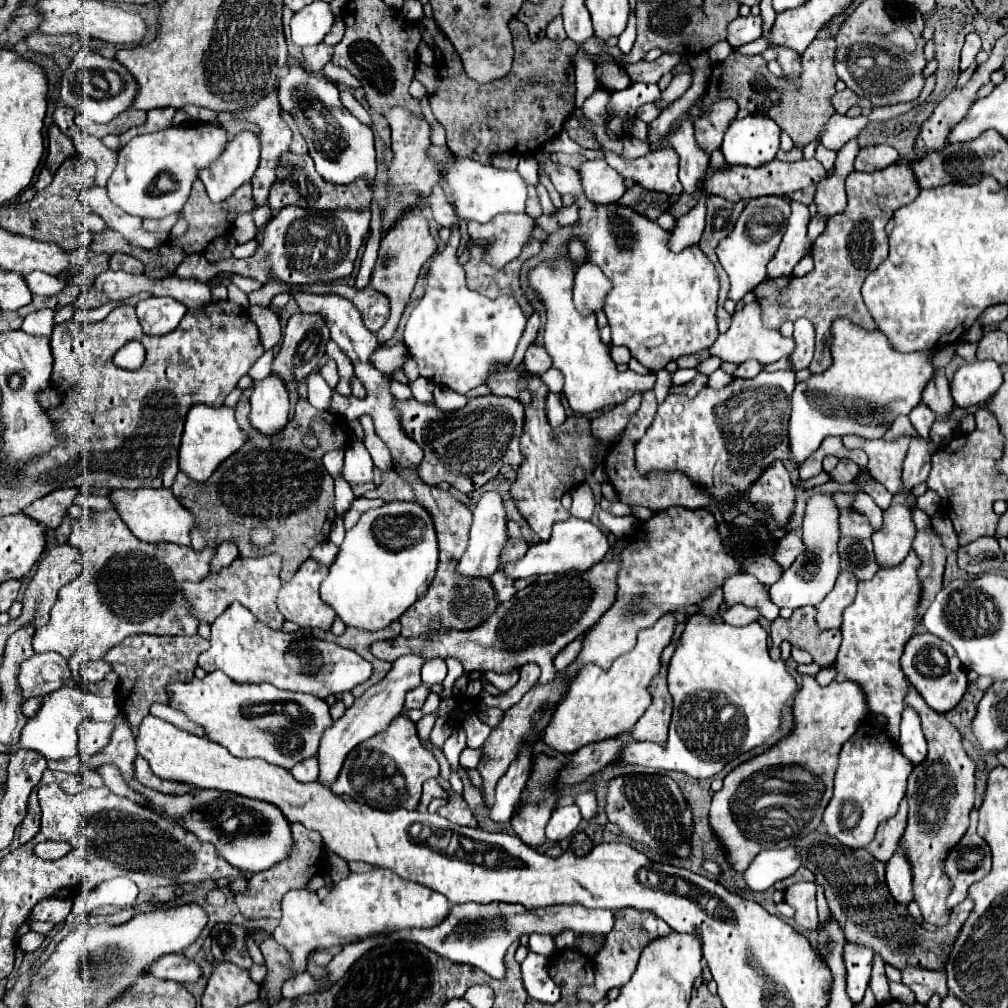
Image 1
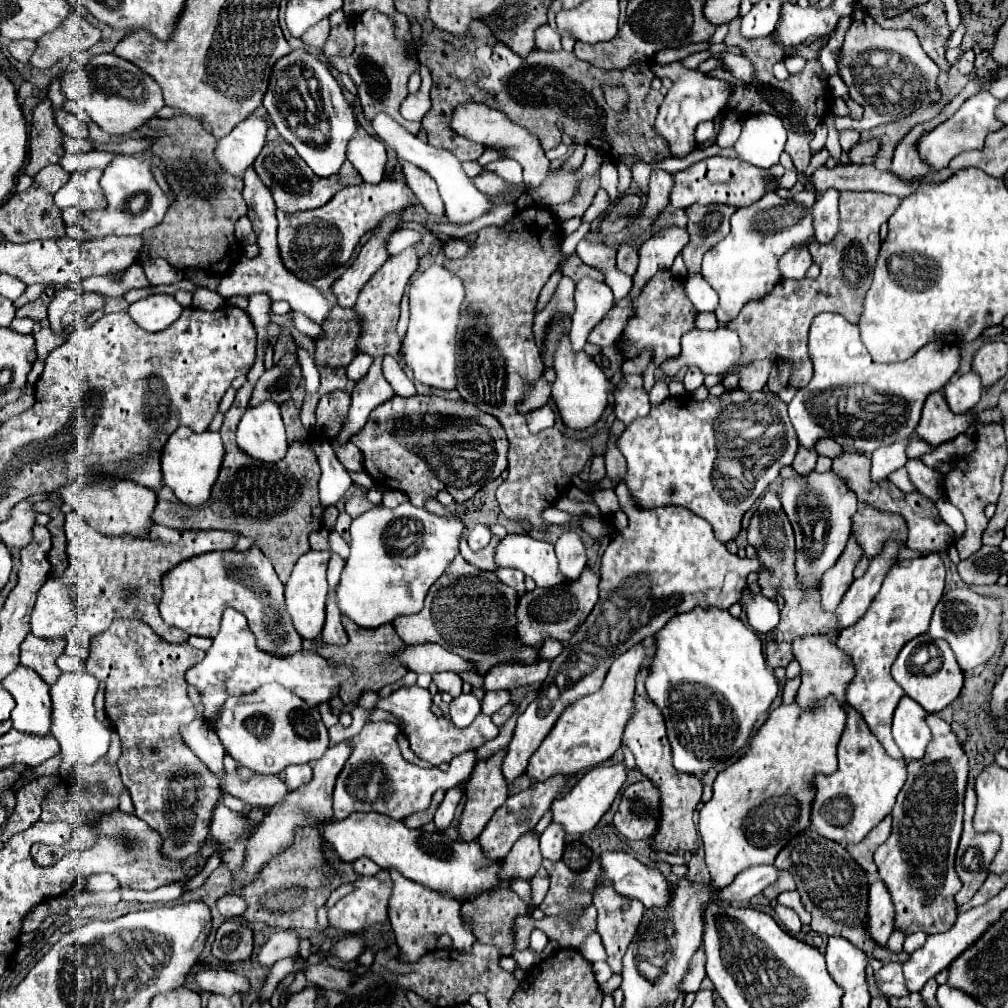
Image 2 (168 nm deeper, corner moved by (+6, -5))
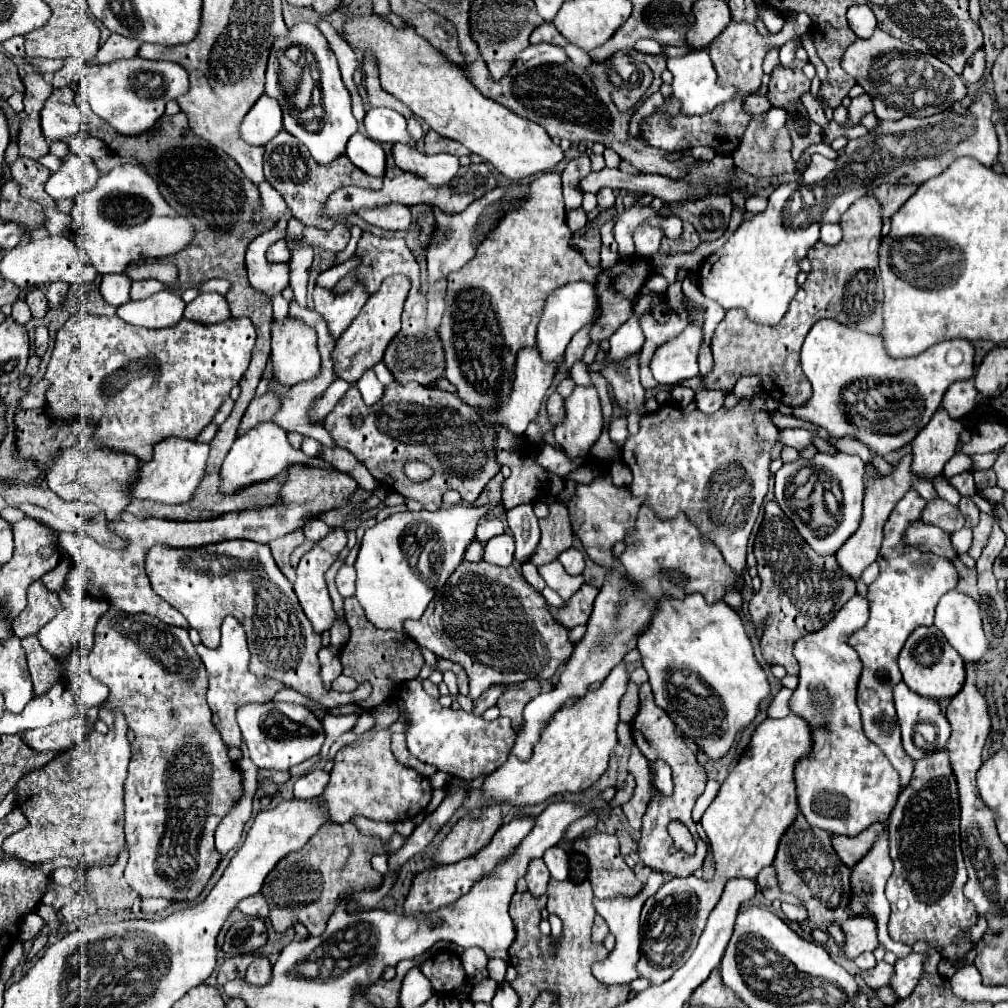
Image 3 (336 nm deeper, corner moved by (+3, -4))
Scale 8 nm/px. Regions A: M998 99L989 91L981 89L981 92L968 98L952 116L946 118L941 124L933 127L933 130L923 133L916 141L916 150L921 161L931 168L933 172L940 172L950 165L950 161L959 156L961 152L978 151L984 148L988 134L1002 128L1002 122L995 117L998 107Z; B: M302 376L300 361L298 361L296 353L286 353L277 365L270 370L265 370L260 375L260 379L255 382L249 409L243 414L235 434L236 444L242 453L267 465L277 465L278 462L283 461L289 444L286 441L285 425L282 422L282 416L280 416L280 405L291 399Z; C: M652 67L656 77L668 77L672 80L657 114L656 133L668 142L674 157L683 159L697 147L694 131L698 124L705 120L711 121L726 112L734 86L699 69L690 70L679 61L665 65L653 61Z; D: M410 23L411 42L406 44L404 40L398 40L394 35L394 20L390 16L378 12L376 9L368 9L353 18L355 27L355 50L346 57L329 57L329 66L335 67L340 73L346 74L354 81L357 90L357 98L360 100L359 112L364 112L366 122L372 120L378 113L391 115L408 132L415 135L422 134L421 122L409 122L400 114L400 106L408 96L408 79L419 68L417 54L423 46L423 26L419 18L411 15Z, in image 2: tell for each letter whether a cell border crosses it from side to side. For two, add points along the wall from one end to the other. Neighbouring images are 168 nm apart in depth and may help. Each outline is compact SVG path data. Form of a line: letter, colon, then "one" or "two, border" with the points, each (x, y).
A: one
B: two, border (279, 405), (273, 401), (265, 400), (249, 408)
C: one
D: one

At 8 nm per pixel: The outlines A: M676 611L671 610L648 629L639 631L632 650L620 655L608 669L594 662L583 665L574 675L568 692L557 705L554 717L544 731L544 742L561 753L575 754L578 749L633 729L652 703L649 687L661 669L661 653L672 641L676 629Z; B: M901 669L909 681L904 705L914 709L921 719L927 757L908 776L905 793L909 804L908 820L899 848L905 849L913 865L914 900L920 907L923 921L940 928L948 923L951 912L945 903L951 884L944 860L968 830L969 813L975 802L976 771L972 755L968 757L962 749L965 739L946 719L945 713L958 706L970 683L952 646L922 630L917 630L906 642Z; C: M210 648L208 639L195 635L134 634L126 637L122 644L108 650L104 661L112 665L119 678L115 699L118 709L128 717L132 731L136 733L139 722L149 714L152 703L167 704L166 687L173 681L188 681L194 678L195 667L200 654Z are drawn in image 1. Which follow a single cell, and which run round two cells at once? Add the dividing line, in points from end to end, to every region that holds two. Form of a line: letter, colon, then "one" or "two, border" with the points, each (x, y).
A: one
B: two, border (909, 685), (932, 709), (944, 714)
C: one

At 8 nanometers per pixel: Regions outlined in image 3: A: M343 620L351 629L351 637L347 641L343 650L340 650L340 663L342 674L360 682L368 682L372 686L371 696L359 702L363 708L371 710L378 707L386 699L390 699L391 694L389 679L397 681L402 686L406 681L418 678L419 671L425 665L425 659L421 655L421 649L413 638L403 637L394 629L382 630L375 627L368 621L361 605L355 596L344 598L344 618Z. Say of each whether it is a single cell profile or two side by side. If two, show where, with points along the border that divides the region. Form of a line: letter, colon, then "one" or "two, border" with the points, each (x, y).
A: one

